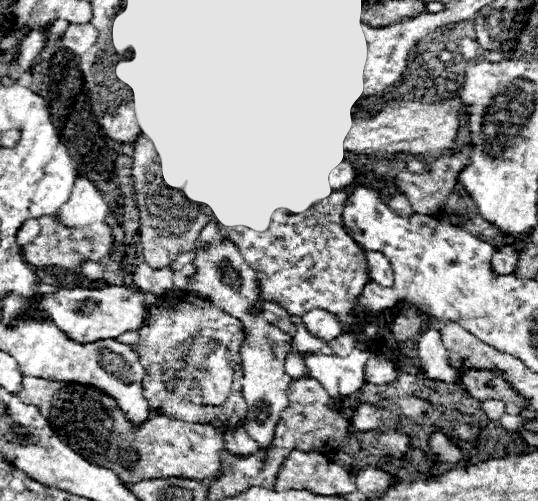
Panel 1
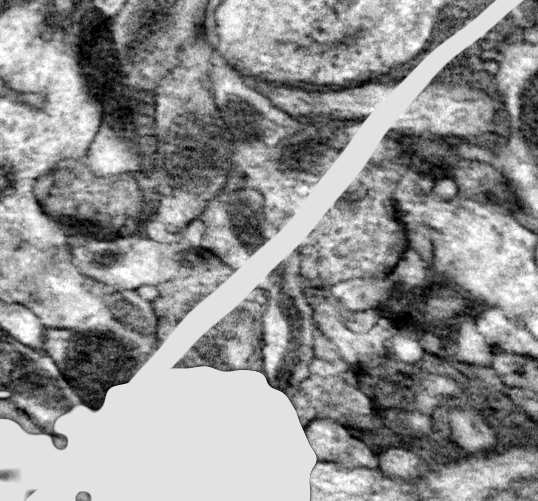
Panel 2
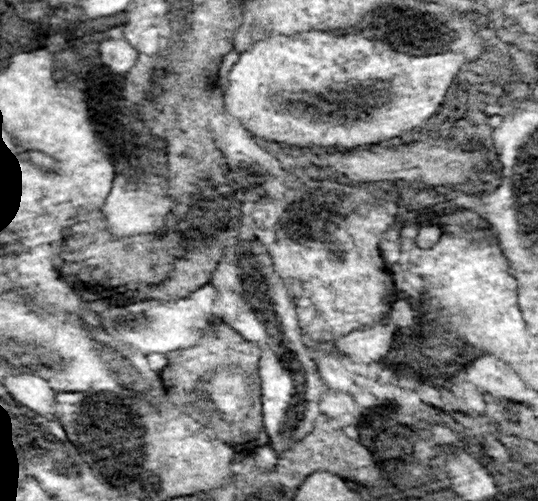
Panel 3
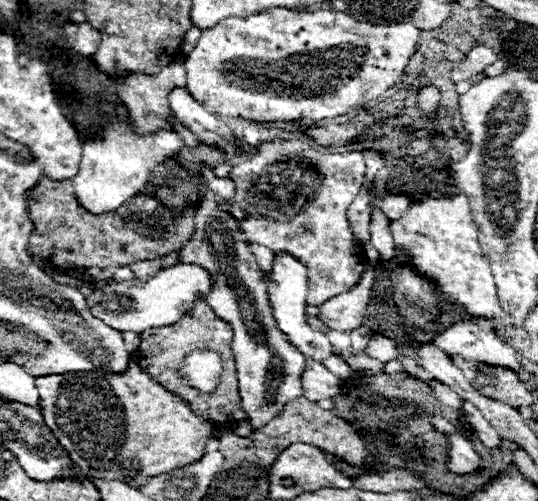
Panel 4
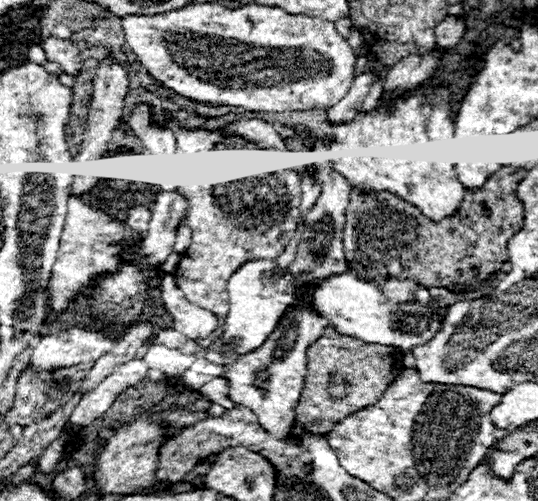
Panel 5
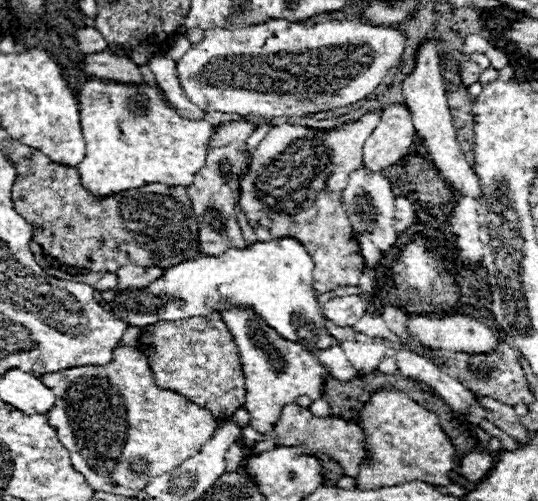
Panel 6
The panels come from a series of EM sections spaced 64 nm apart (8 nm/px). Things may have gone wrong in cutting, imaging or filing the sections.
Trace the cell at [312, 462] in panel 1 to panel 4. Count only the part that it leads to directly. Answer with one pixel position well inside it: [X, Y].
[301, 468]

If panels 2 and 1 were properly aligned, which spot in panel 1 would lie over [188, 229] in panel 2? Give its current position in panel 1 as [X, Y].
[171, 272]

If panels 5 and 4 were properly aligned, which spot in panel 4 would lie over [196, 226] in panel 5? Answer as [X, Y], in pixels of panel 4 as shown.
[343, 210]

